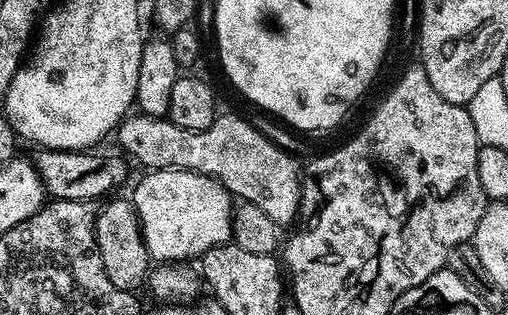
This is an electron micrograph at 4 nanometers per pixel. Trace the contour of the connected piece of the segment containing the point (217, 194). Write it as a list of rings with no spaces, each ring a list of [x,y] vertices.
[[[174,167],[150,170],[138,181],[131,202],[141,222],[149,258],[158,264],[196,260],[212,247],[222,247],[232,240],[234,196],[209,175]]]

